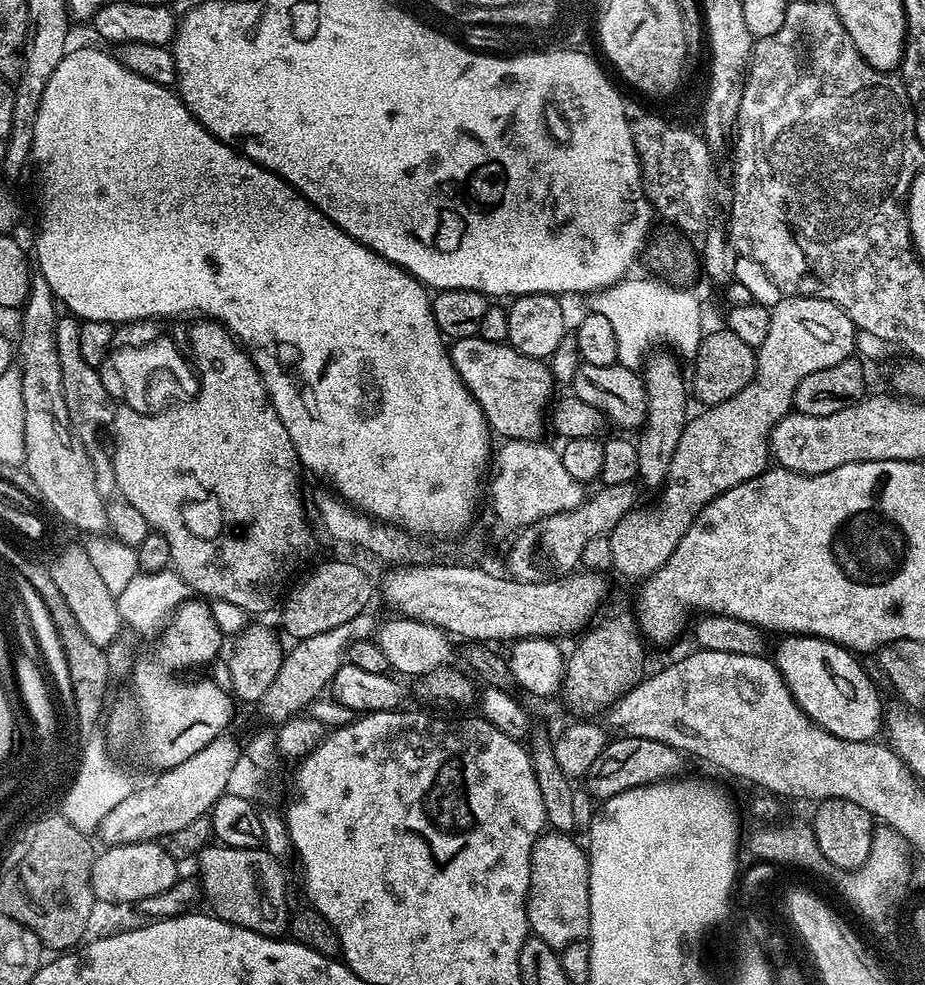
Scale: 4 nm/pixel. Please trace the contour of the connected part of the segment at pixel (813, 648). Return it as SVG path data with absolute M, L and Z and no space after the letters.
M792 634L785 640L774 663L805 714L819 728L843 740L876 740L880 732L880 696L867 670L856 661L859 659L841 644L817 636Z

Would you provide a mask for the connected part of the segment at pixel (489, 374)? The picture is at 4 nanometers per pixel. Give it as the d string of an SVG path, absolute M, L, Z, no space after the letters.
M480 335L455 341L450 351L460 377L482 406L489 427L498 436L531 442L541 439L540 423L554 385L552 369L545 361L535 360L507 342L490 342Z

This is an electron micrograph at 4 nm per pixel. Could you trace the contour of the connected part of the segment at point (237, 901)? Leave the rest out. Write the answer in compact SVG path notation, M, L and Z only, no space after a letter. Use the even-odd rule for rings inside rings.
M216 842L201 850L198 857L200 868L204 871L200 876L203 885L203 899L213 908L215 919L225 920L228 924L242 926L246 930L254 930L263 936L279 937L280 932L289 927L290 907L288 908L288 884L284 881L285 866L279 859L271 856L263 847L258 848L226 848Z

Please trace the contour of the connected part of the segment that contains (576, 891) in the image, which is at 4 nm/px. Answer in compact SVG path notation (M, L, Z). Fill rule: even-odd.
M545 831L536 839L530 858L528 927L531 935L542 938L542 942L557 950L585 939L590 930L588 853L571 838L567 832Z

